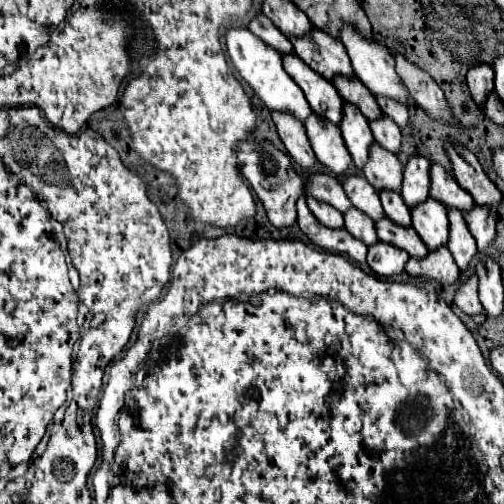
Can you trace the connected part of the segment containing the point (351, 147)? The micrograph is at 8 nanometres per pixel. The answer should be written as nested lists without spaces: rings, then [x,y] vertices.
[[[348,101],[342,103],[342,121],[340,121],[340,131],[344,137],[344,143],[354,159],[354,165],[358,169],[364,167],[364,163],[368,161],[368,151],[370,145],[374,141],[372,133],[370,133],[370,125],[368,119]]]

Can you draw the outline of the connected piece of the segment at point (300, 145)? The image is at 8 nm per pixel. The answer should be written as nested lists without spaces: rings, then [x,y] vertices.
[[[272,111],[272,119],[276,123],[278,135],[286,145],[290,157],[298,161],[306,171],[310,171],[312,165],[316,163],[316,155],[308,141],[304,123],[298,121],[292,113],[284,113],[284,111]]]

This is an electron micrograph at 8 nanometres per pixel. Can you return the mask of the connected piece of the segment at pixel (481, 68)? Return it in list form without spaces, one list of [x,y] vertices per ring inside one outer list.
[[[482,63],[482,65],[476,65],[474,69],[470,69],[466,73],[466,85],[468,85],[470,95],[476,101],[476,105],[482,107],[484,101],[486,101],[486,93],[490,93],[494,89],[492,65]]]

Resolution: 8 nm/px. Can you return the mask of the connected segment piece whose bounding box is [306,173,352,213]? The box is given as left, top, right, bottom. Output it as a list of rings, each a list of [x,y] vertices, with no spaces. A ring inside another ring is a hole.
[[[310,173],[306,181],[306,193],[318,201],[334,205],[340,213],[344,213],[352,205],[342,189],[342,183],[328,173]]]

